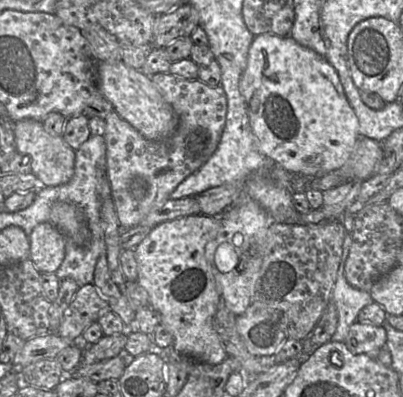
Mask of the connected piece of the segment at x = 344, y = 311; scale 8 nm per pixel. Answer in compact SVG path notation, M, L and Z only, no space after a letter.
M346 233L340 266L331 292L331 302L336 306L338 313L337 328L331 341L344 343L351 325L357 321L359 312L374 302L369 292L352 287L346 280L344 267L351 244L351 236Z

